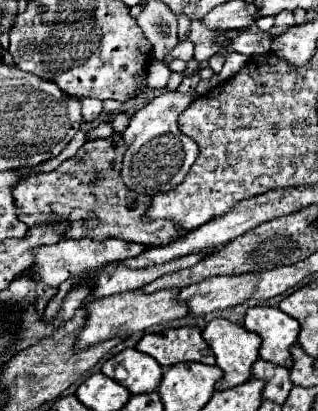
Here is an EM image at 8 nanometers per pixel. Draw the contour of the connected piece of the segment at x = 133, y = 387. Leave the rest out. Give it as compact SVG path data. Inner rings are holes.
M126 348L114 358L106 360L102 366L102 374L106 374L108 378L114 378L114 370L118 366L124 366L128 372L126 380L122 380L120 384L128 388L130 394L154 392L160 386L162 366L154 358L138 352L136 348Z

